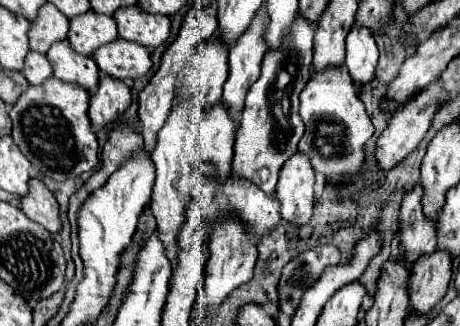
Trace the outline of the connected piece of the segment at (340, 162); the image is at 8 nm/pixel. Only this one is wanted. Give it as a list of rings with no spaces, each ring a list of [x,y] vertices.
[[[335,65],[321,71],[313,69],[299,99],[301,119],[305,123],[305,135],[299,141],[299,149],[309,155],[313,169],[327,175],[333,185],[339,185],[347,175],[359,175],[363,169],[363,145],[373,135],[373,125],[347,67]]]

